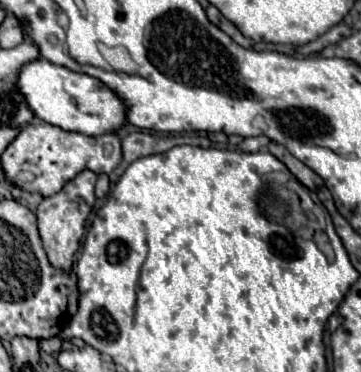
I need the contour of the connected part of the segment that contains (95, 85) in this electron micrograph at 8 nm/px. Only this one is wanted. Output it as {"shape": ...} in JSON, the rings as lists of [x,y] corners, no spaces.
{"shape":[[[45,58],[25,64],[19,74],[17,86],[21,94],[25,94],[25,100],[29,102],[29,108],[37,118],[63,130],[101,136],[107,132],[117,132],[127,122],[127,104],[101,80],[73,72],[65,66],[57,66]]]}

